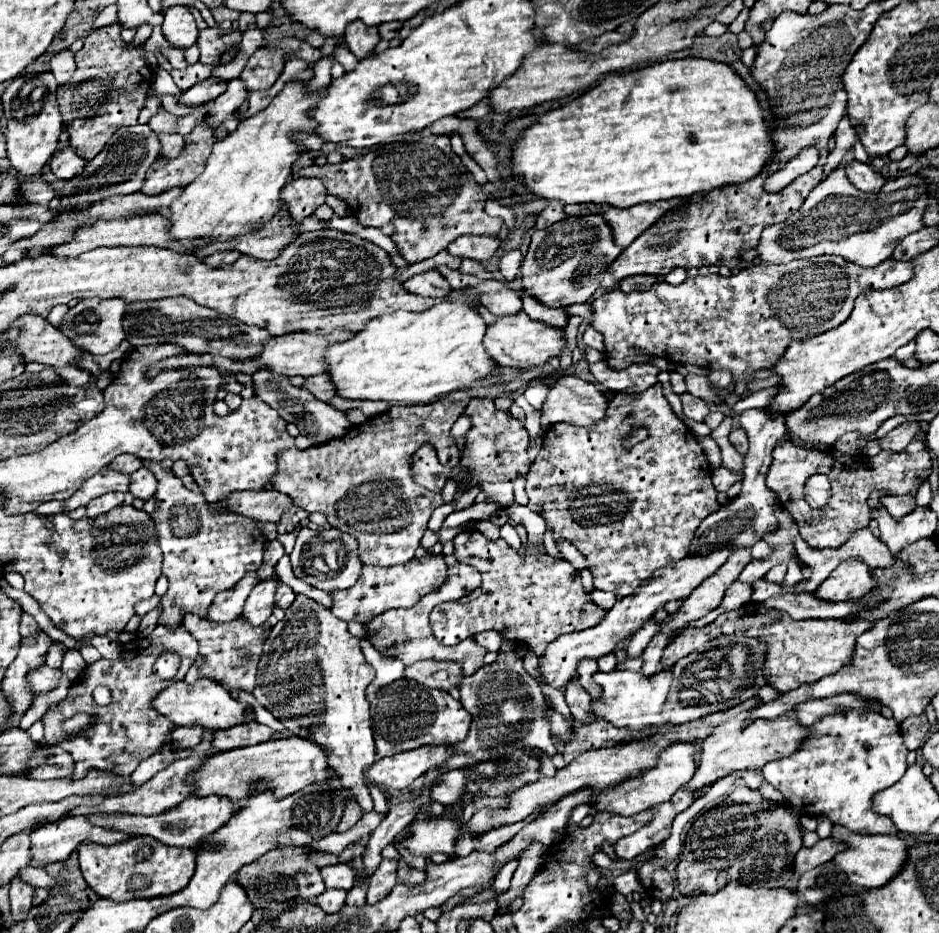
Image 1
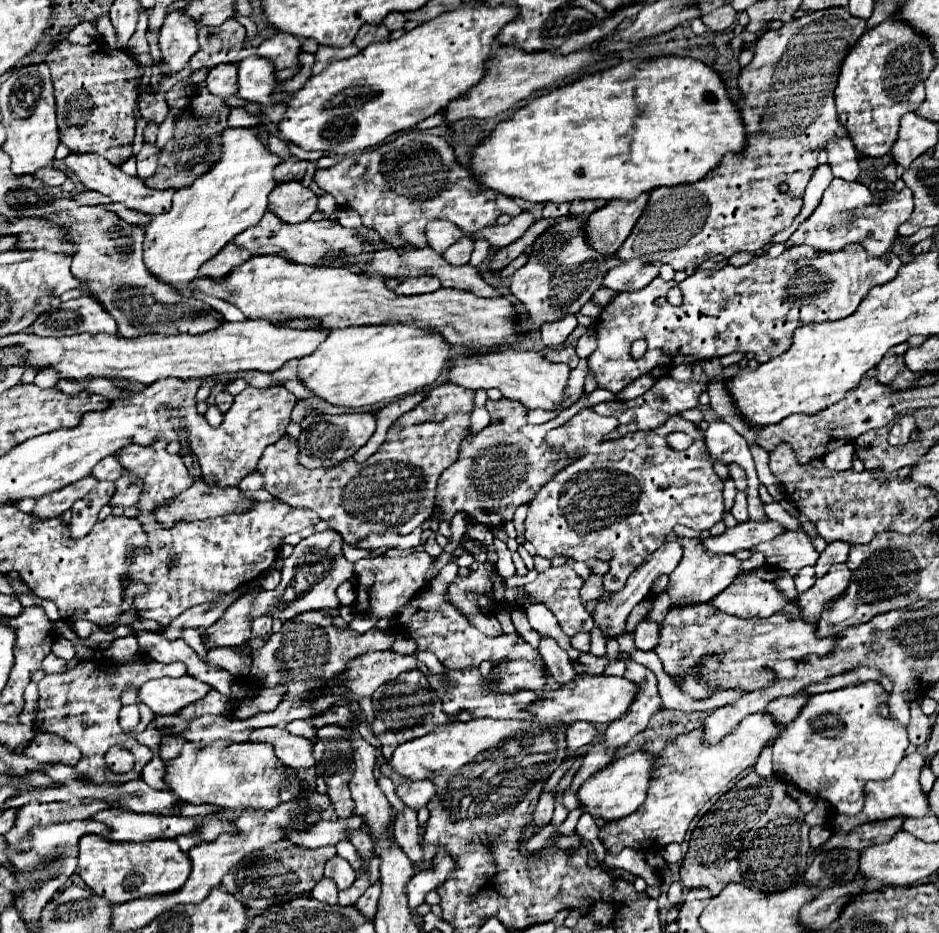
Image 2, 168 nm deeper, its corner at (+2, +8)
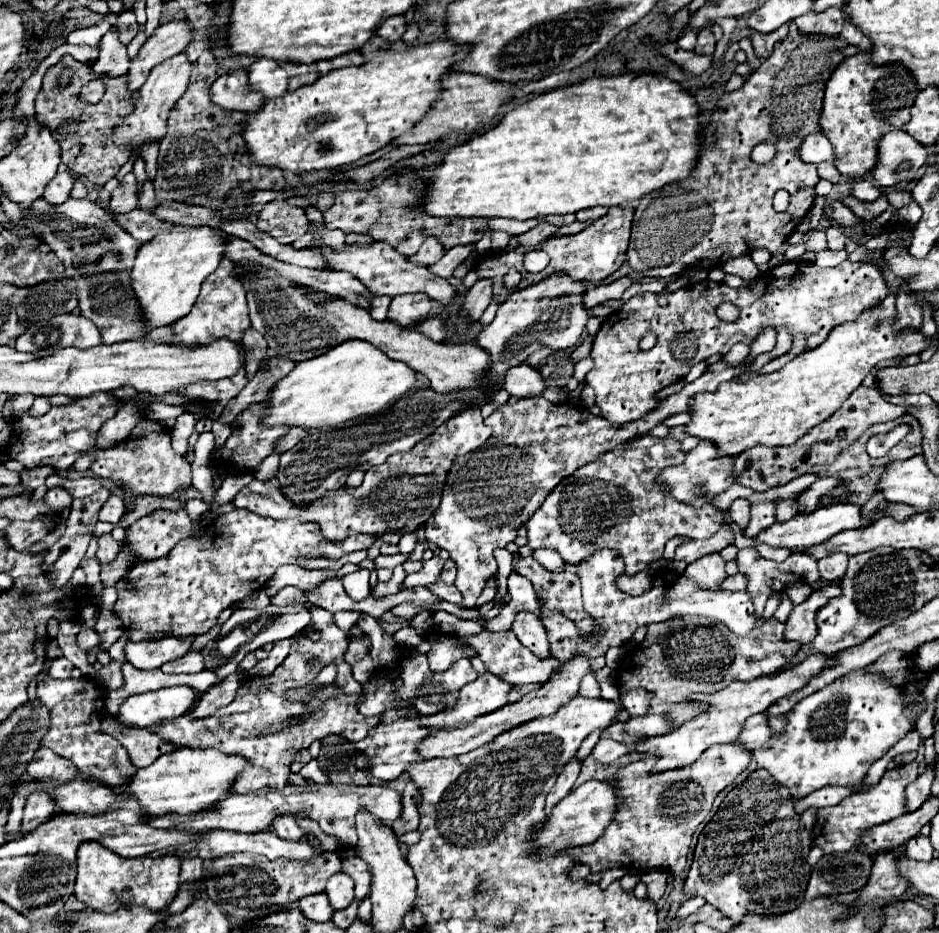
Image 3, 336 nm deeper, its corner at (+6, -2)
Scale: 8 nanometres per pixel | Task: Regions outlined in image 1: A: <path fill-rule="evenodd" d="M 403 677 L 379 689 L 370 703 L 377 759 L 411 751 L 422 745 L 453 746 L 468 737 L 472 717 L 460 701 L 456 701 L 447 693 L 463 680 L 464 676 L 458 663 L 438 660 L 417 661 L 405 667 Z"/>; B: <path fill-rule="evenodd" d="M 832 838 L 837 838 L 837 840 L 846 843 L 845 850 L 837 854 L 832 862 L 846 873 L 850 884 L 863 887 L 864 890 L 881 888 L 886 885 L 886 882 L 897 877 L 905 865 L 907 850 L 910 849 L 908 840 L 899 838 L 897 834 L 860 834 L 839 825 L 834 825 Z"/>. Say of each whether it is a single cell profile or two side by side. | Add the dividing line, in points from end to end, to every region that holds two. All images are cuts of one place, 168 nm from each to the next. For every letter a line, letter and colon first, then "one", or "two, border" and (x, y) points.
A: two, border (403, 678), (413, 679), (425, 686), (447, 691)
B: one

